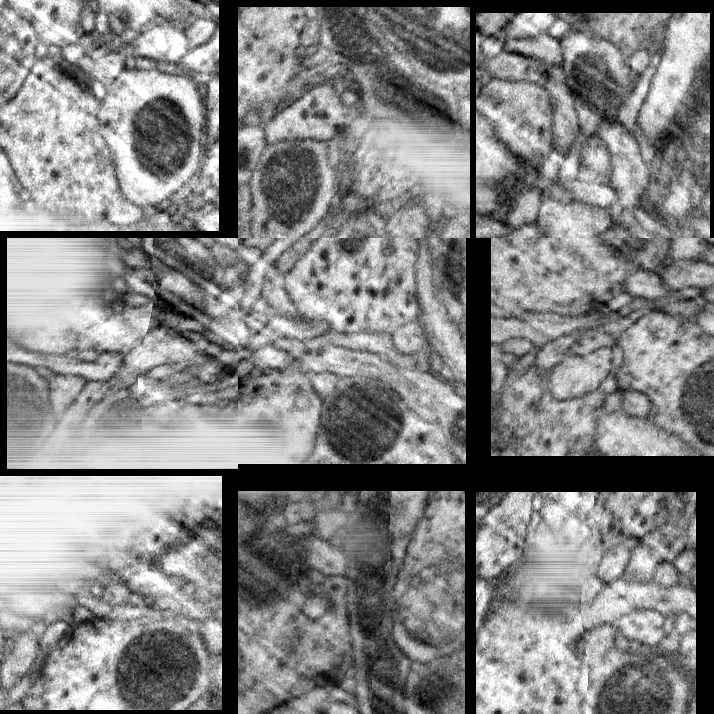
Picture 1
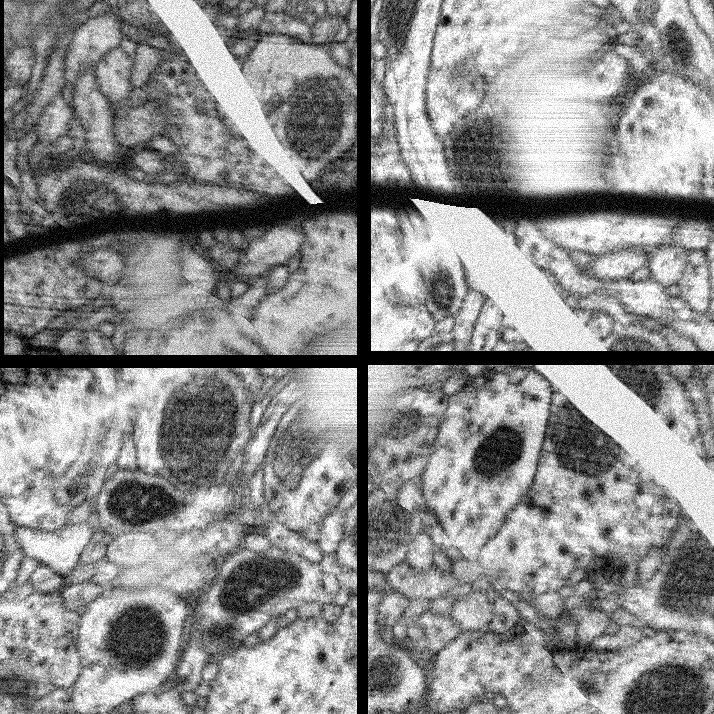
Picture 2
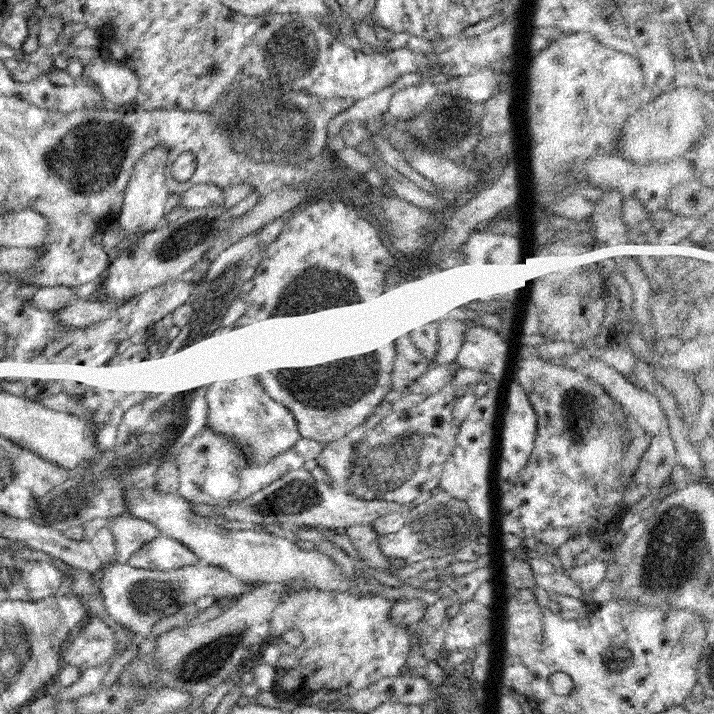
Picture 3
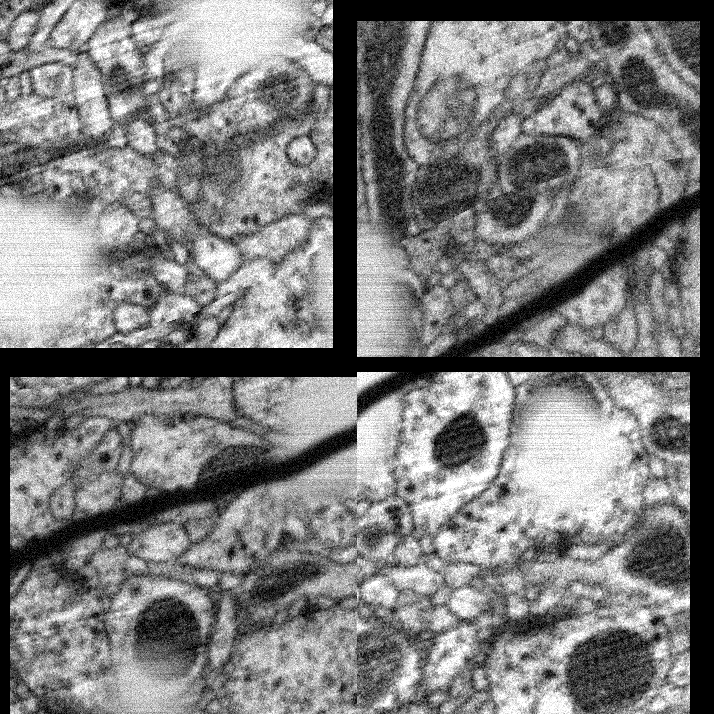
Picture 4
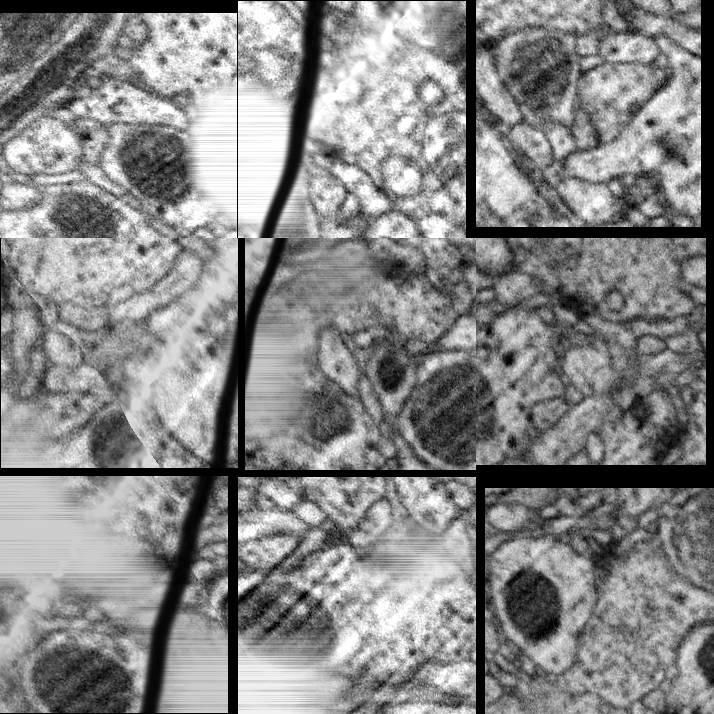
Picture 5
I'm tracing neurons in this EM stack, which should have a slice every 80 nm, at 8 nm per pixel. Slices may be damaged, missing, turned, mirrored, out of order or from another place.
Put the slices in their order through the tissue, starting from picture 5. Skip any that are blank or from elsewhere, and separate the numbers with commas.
5, 1, 4, 2, 3

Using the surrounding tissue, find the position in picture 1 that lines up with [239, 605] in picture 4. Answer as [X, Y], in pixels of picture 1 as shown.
[481, 604]

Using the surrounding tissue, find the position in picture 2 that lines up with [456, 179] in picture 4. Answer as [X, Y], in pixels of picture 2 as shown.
[494, 154]

